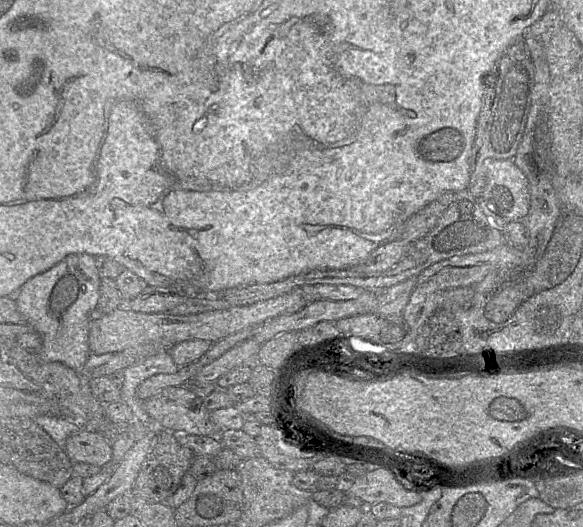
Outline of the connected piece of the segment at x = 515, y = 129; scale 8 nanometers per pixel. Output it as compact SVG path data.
M523 38L512 43L497 65L484 78L482 107L477 119L476 134L470 156L469 192L478 198L486 187L484 161L488 158L512 159L521 142L531 104L534 65Z

